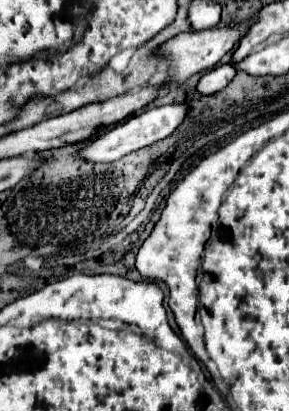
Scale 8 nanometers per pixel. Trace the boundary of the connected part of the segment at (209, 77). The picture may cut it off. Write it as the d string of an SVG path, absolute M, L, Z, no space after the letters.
M221 64L213 70L209 70L197 84L197 90L201 94L215 94L219 90L223 90L235 76L235 66L233 64Z

